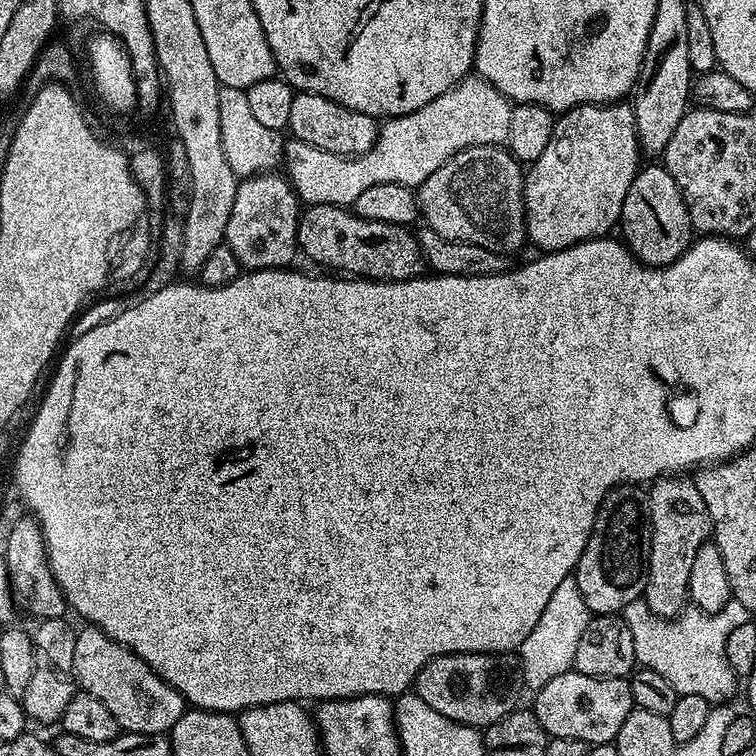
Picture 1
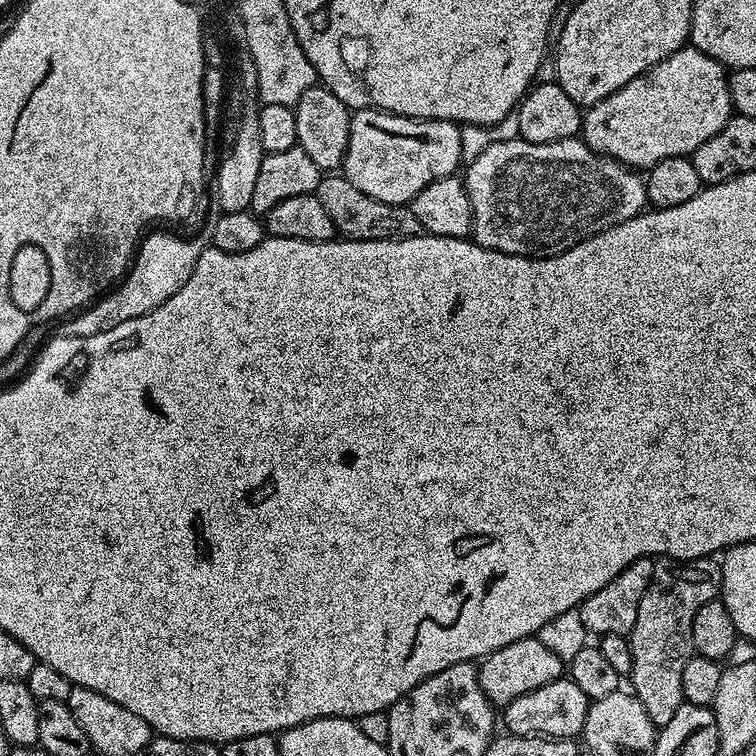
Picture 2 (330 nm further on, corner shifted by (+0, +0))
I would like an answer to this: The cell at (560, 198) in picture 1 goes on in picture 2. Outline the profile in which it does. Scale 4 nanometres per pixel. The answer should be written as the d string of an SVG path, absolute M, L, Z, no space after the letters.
M691 46L679 48L674 54L670 54L670 58L666 58L662 62L655 64L650 70L638 74L638 78L626 82L626 86L622 86L610 94L609 97L602 98L600 102L589 107L582 116L582 139L599 156L611 156L613 160L616 160L620 164L627 164L633 170L653 168L655 164L662 162L666 158L674 158L675 156L691 157L692 152L698 150L698 146L702 146L702 142L706 142L706 138L714 138L714 134L718 134L718 130L722 130L722 126L726 126L728 119L734 115L730 90L728 89L728 77L729 73L724 65L714 58L710 58L706 53L699 52L697 48Z

